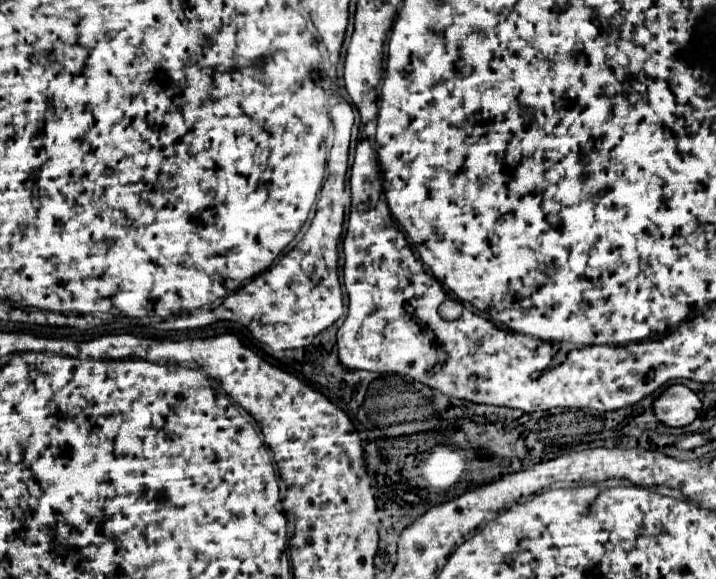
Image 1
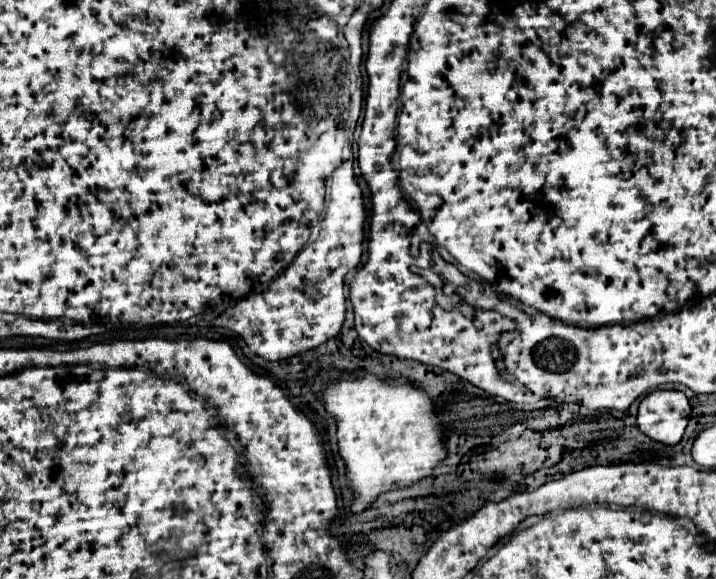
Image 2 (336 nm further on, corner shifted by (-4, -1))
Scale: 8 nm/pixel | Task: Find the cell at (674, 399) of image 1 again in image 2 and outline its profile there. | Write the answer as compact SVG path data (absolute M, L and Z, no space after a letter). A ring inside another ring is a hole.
M654 390L638 408L638 428L656 442L674 446L682 440L692 406L684 392Z

